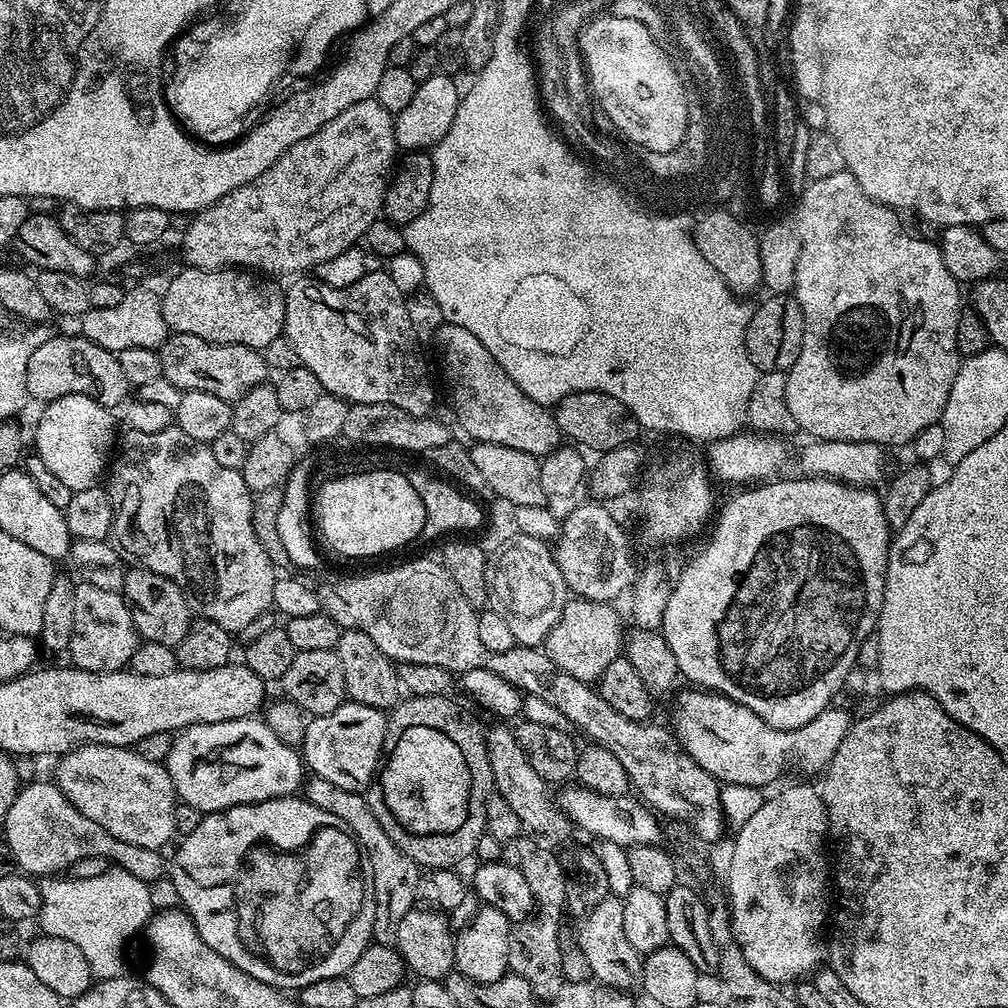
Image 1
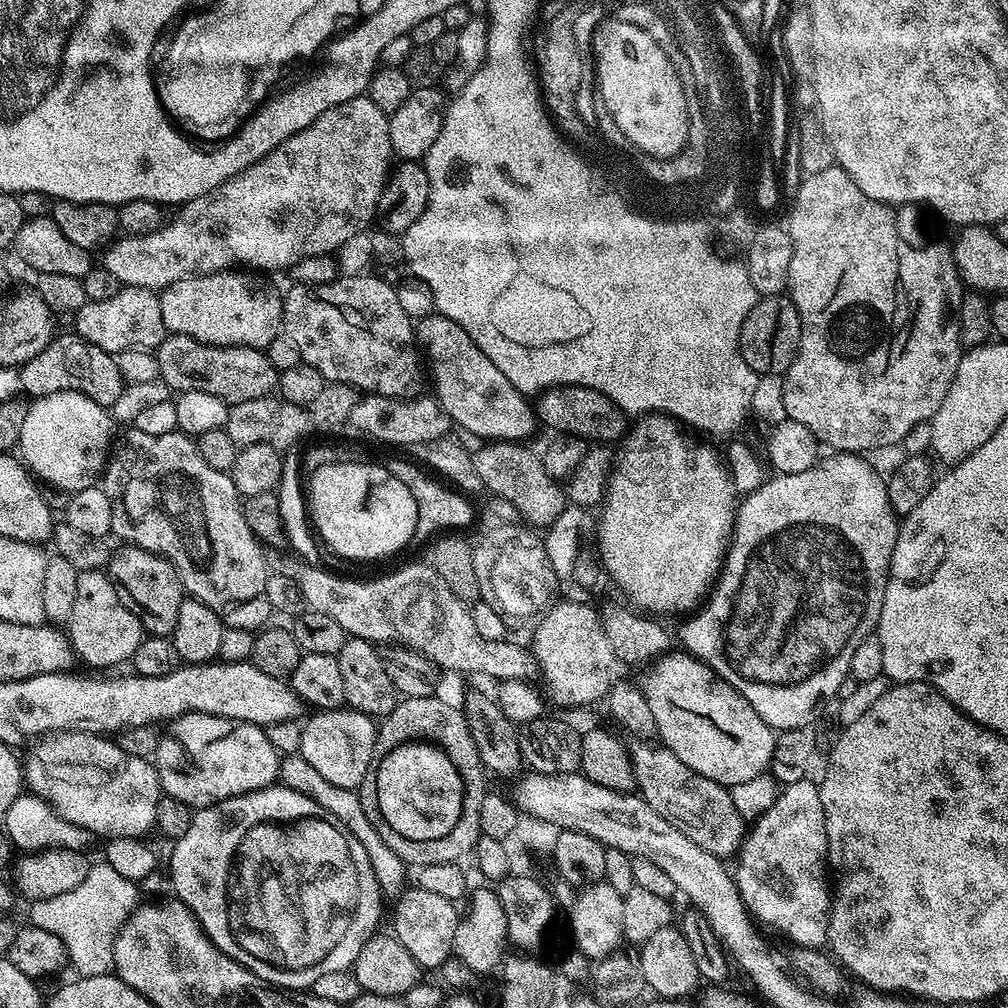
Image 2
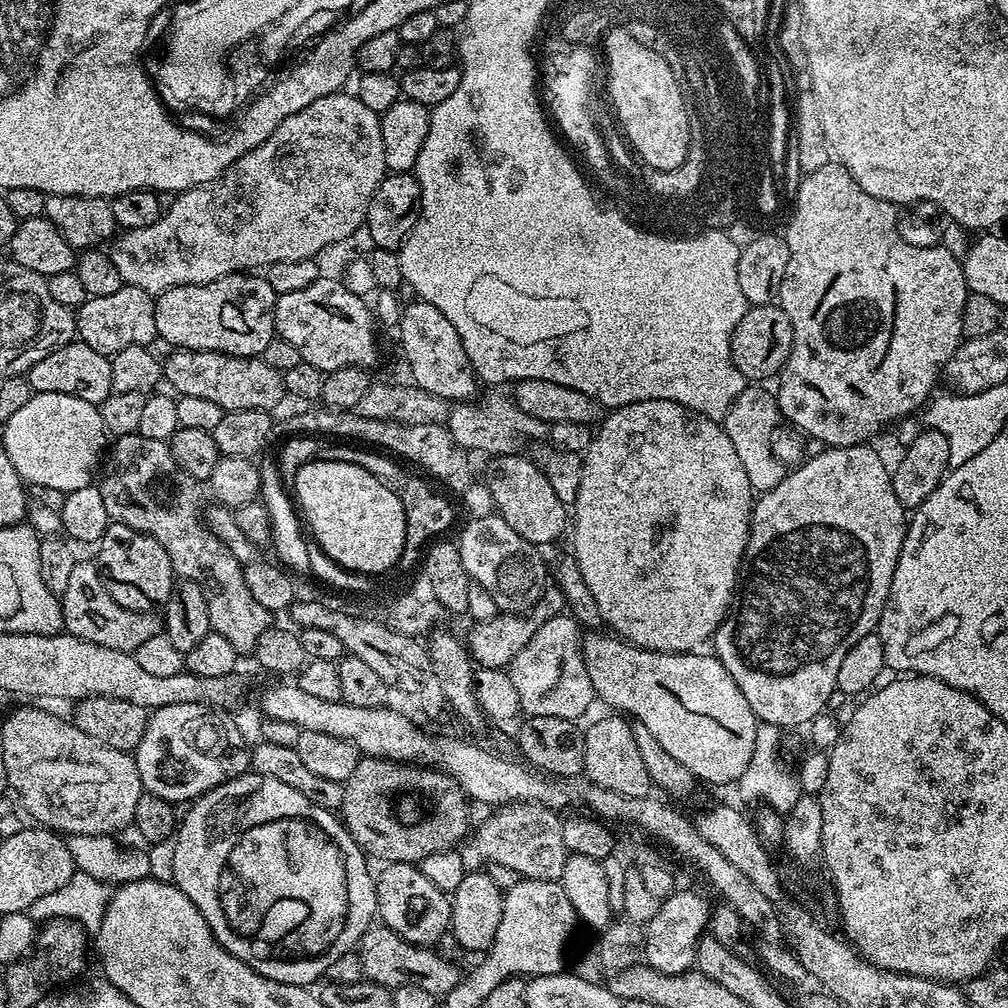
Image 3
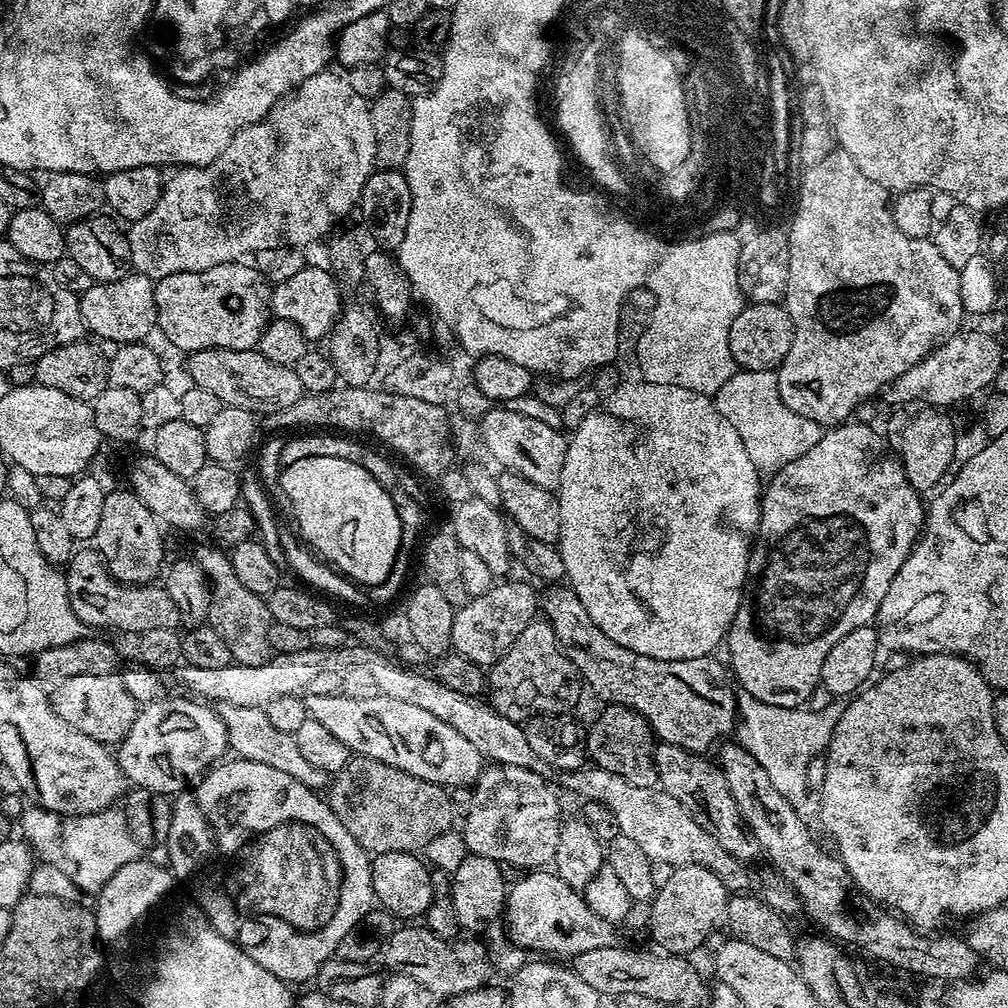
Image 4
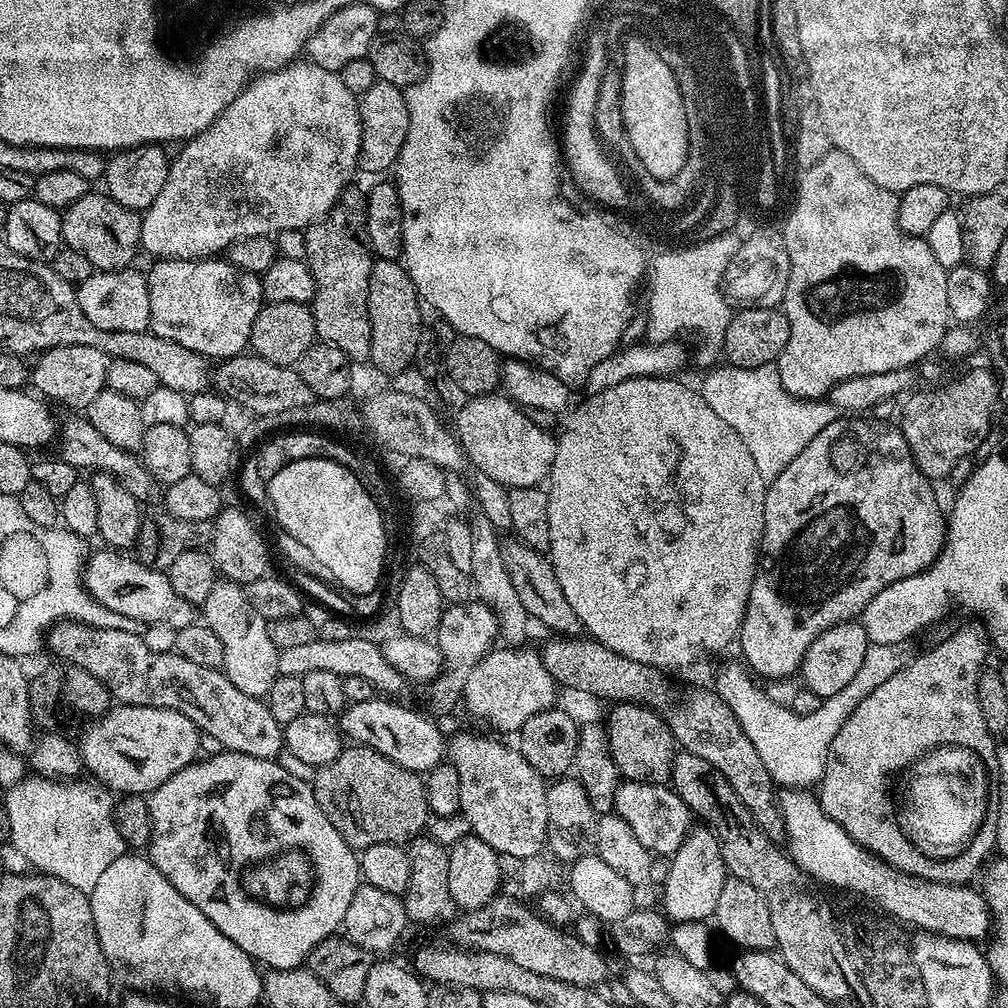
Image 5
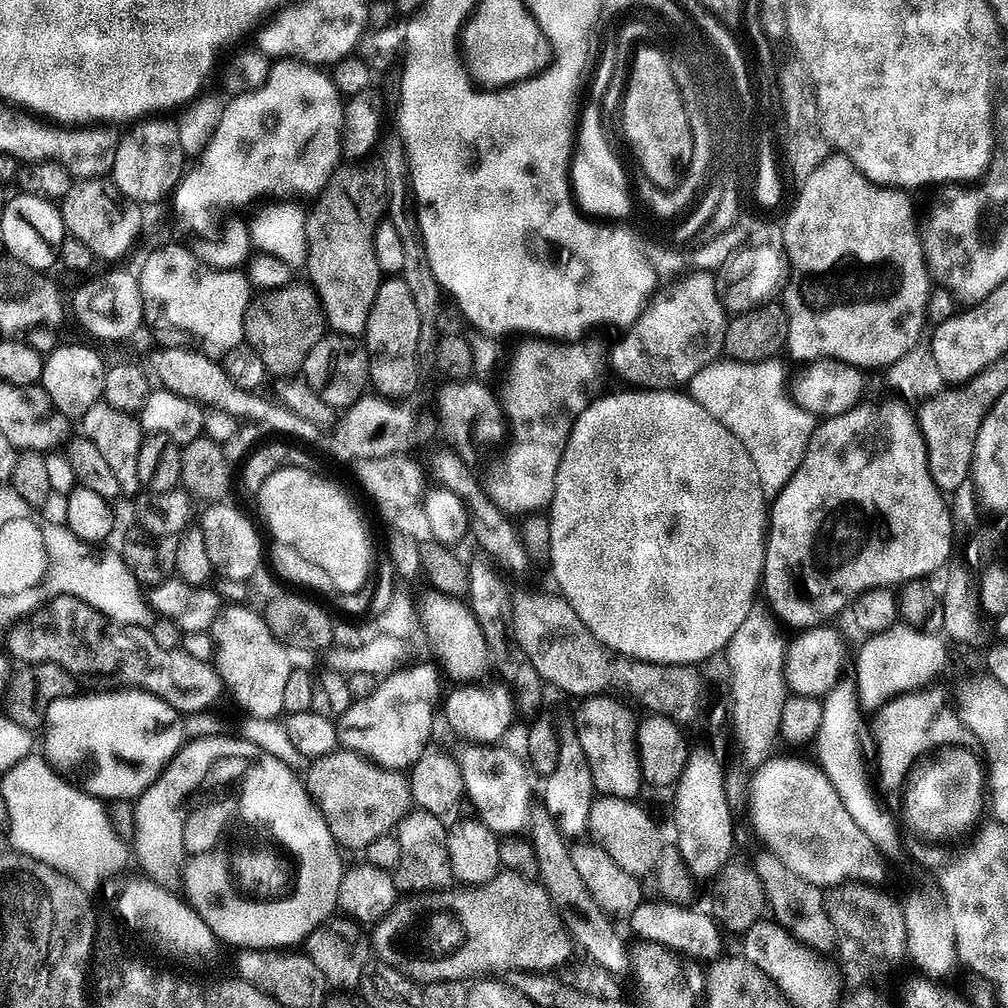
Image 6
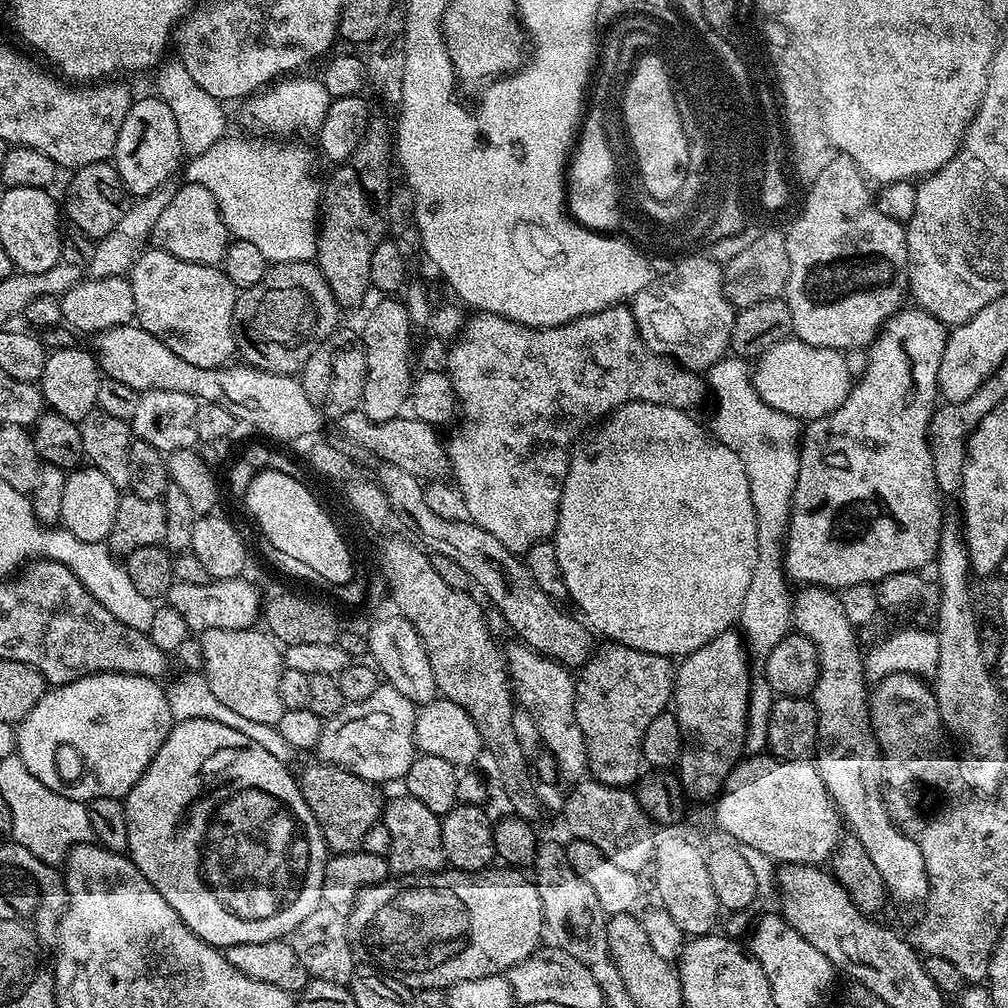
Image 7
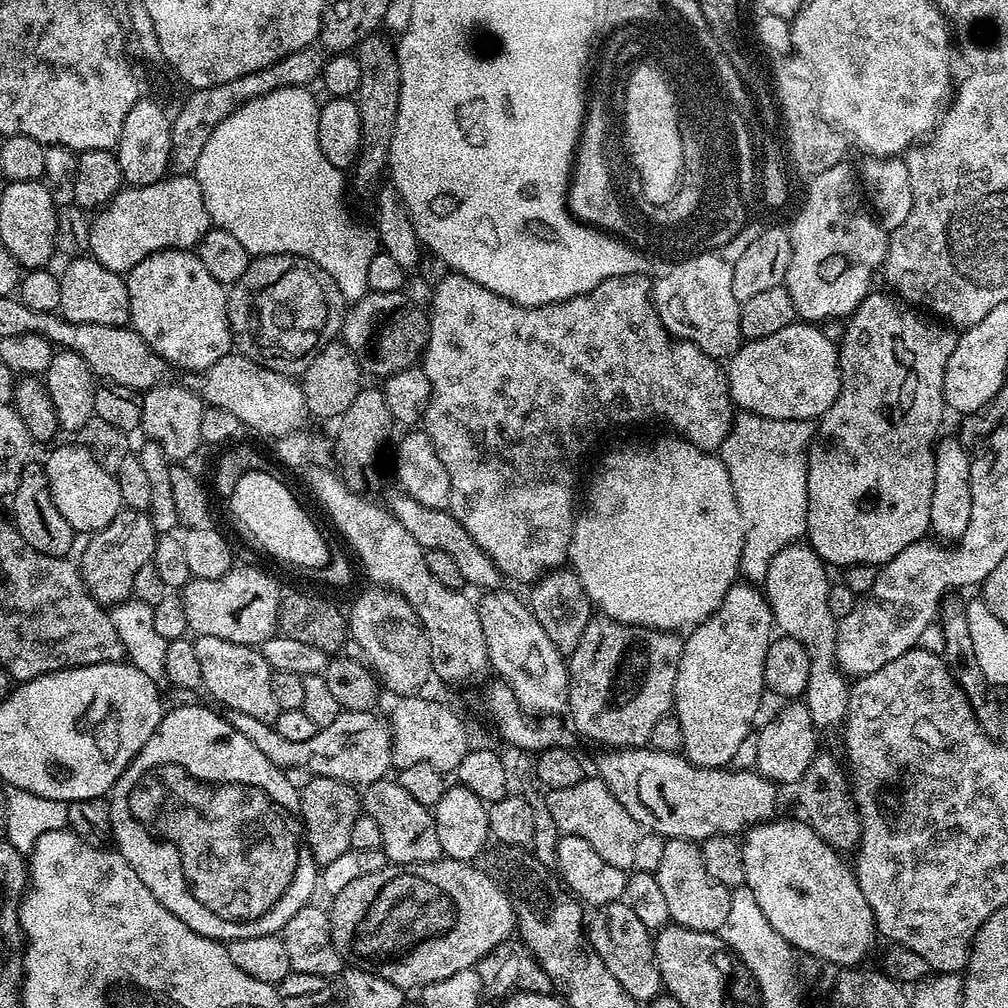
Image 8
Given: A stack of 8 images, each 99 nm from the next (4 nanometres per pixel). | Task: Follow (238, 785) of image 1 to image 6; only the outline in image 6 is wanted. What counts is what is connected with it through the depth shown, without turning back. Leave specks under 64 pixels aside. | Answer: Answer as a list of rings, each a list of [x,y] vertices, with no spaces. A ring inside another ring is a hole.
[[[137,688],[88,690],[85,696],[60,696],[50,702],[44,715],[42,755],[49,767],[79,784],[85,792],[98,797],[99,800],[135,801],[137,796],[141,796],[159,778],[164,767],[186,742],[184,721],[185,717],[178,710],[174,710],[174,706]]]

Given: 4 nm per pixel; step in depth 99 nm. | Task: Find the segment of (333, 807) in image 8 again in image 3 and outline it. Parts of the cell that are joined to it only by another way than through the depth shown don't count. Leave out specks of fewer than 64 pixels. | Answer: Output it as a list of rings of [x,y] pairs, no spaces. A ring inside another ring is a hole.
[[[361,758],[354,774],[350,774],[350,778],[343,781],[344,798],[338,812],[356,845],[373,861],[380,860],[379,862],[389,864],[419,865],[432,854],[455,849],[470,832],[470,827],[468,828],[470,801],[467,796],[460,800],[464,791],[461,789],[456,792],[456,788],[448,784],[448,776],[443,772],[429,770],[423,766],[414,766],[411,772],[400,772],[400,780],[404,780],[404,784],[416,784],[416,788],[424,788],[423,793],[427,797],[432,796],[432,804],[436,804],[436,812],[440,812],[440,816],[432,820],[432,828],[440,824],[440,828],[436,828],[440,836],[436,836],[436,840],[428,840],[428,832],[432,832],[432,828],[420,828],[420,824],[416,824],[416,828],[404,828],[404,824],[396,824],[396,816],[392,816],[394,804],[384,804],[384,792],[400,784],[400,780],[396,780],[396,772],[388,768],[390,763],[391,760]]]

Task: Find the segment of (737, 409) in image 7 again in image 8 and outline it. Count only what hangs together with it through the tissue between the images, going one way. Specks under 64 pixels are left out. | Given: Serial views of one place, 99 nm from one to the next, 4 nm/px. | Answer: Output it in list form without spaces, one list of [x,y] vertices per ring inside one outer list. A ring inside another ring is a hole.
[[[740,414],[735,417],[732,425],[732,431],[724,439],[724,447],[722,449],[722,459],[726,470],[730,476],[730,486],[734,490],[734,498],[738,506],[738,514],[740,521],[744,527],[744,541],[742,542],[742,554],[740,555],[740,572],[743,579],[748,582],[763,582],[767,578],[768,567],[774,558],[774,554],[778,554],[778,550],[782,550],[787,544],[793,544],[799,541],[808,530],[808,450],[813,443],[814,437],[817,435],[818,428],[813,421],[810,420],[771,420],[765,416],[754,416],[751,414]]]

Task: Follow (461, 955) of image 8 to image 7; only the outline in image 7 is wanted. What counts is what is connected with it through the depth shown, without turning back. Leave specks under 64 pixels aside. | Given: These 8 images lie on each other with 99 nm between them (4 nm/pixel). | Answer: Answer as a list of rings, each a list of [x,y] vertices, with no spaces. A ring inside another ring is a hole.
[[[489,867],[487,870],[476,872],[476,878],[466,880],[466,902],[472,914],[472,944],[466,948],[466,956],[460,956],[438,970],[434,974],[414,976],[410,980],[410,990],[437,989],[446,990],[452,984],[466,982],[470,978],[486,978],[487,976],[498,976],[507,973],[509,968],[518,962],[525,960],[527,956],[541,947],[544,934],[544,912],[542,898],[539,897],[533,881],[526,875],[516,870],[509,870],[507,867]]]

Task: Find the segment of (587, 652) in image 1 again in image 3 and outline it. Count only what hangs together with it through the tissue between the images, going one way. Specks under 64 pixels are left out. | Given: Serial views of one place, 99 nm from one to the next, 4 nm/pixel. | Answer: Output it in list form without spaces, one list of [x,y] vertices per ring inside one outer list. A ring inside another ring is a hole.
[[[557,614],[541,628],[536,629],[534,638],[530,638],[530,642],[526,642],[522,651],[512,659],[510,675],[514,682],[514,690],[518,690],[520,711],[525,717],[553,716],[579,721],[580,715],[591,706],[592,700],[594,704],[592,682],[584,661],[582,628],[576,617],[571,614]]]

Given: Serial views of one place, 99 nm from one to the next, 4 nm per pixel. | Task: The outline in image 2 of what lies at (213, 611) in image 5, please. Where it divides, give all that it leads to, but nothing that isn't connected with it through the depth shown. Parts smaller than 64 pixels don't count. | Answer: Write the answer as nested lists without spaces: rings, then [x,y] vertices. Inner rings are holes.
[[[132,426],[125,432],[128,433],[121,438],[120,445],[117,443],[111,449],[110,459],[107,461],[107,465],[102,473],[102,487],[106,498],[110,498],[110,510],[112,511],[111,535],[113,537],[117,536],[120,542],[127,542],[129,545],[141,548],[142,550],[163,554],[175,566],[176,572],[180,575],[180,583],[186,586],[187,595],[195,600],[200,600],[210,610],[214,610],[214,614],[218,616],[223,625],[230,628],[247,628],[249,630],[263,629],[269,623],[268,616],[271,617],[273,615],[270,598],[266,594],[266,582],[268,581],[270,571],[260,542],[250,530],[250,526],[246,526],[242,497],[239,490],[234,486],[231,475],[227,472],[214,470],[214,466],[209,466],[206,462],[202,462],[202,458],[196,449],[195,439],[191,436],[185,436],[179,430],[170,434],[142,434],[142,430]]]

